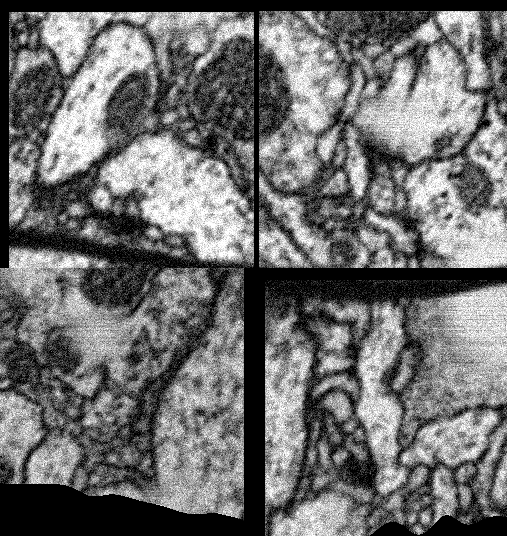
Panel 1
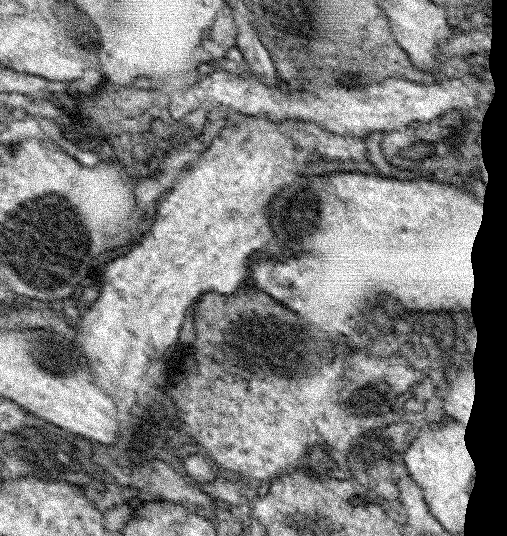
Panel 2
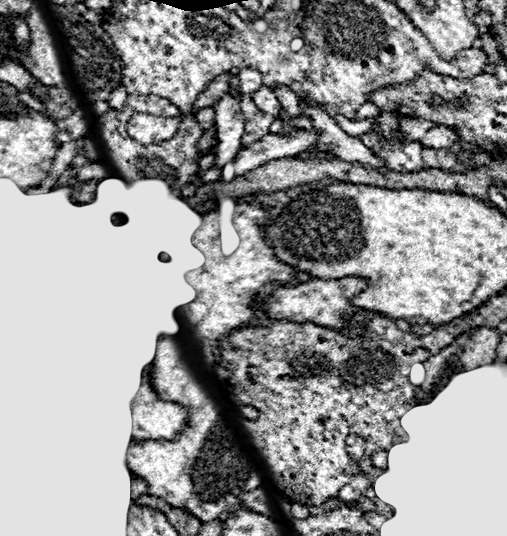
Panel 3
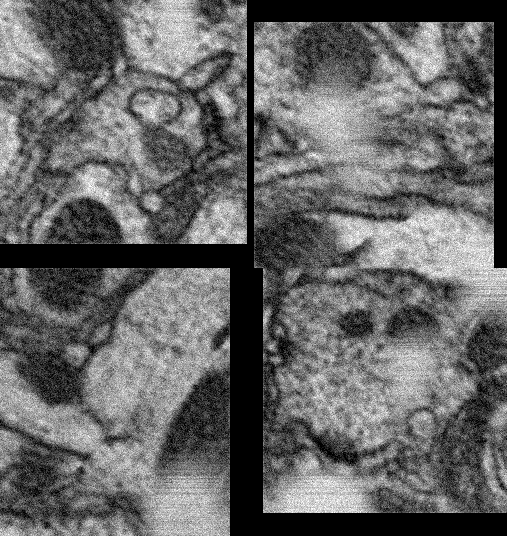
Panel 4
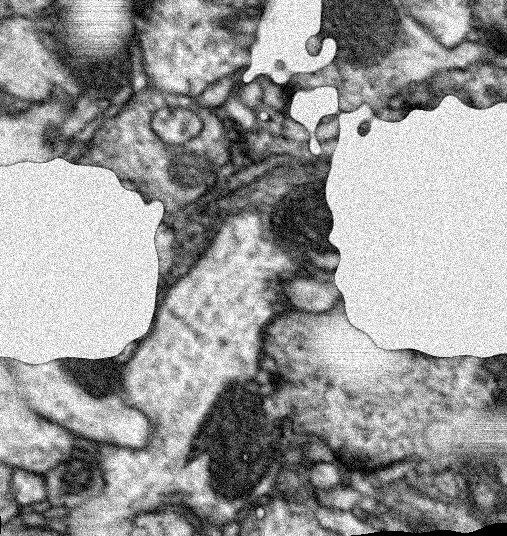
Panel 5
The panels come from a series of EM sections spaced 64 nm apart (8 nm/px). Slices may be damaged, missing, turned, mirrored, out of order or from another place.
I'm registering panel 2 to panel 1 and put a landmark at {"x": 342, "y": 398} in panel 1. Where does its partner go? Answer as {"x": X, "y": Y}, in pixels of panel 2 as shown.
{"x": 389, "y": 143}

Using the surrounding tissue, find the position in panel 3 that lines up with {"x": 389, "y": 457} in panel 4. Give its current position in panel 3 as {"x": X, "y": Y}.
{"x": 345, "y": 499}

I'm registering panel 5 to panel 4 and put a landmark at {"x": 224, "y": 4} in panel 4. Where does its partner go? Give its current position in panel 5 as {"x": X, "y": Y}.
{"x": 242, "y": 18}

